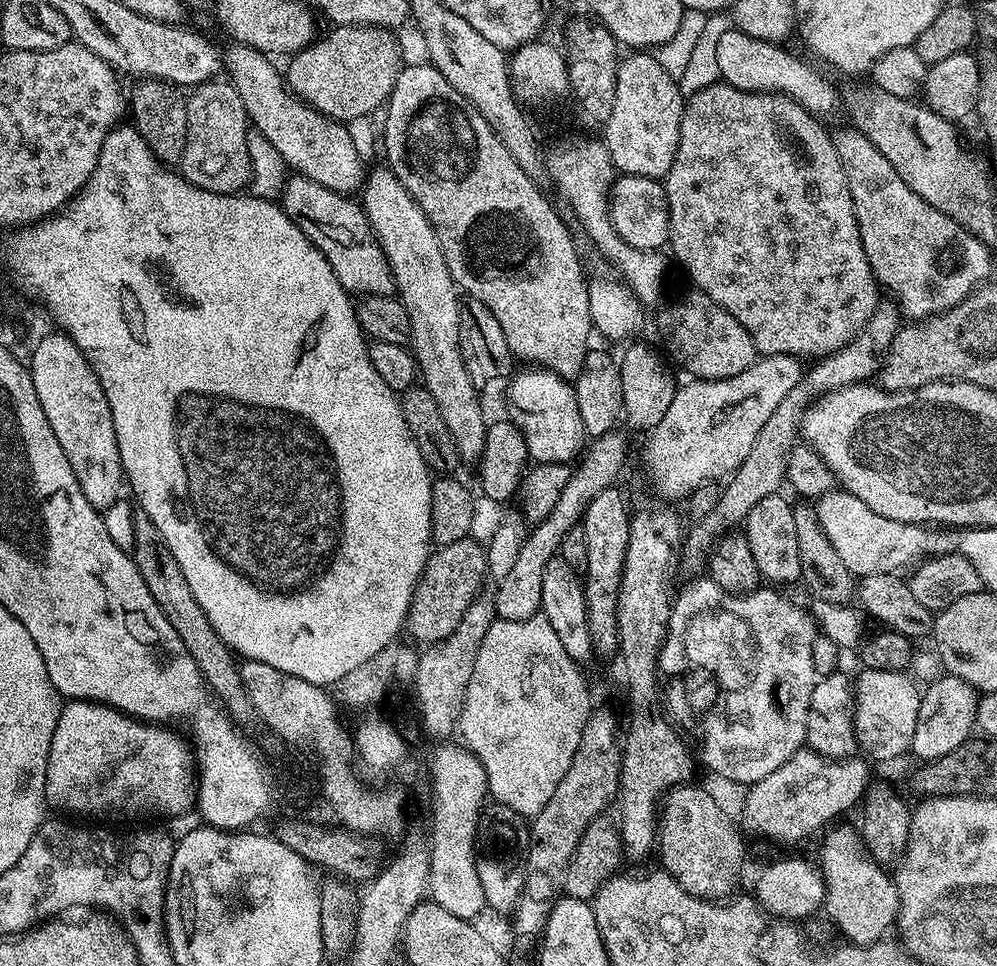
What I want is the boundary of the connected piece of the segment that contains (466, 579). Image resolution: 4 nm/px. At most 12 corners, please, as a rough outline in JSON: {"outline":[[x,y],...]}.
{"outline":[[437,547],[412,593],[406,632],[449,638],[485,583],[485,549]]}

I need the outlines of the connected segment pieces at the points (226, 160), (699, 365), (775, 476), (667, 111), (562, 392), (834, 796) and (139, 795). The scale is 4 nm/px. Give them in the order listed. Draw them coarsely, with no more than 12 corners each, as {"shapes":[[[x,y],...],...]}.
{"shapes":[[[224,78],[195,85],[178,171],[240,194],[250,121]],[[706,293],[659,309],[677,369],[725,380],[756,363],[750,334]],[[881,299],[852,343],[817,359],[682,548],[702,555],[781,491],[805,409],[871,381],[901,326]],[[644,50],[617,66],[603,125],[623,175],[660,180],[686,96]],[[547,370],[508,385],[507,419],[535,463],[586,444],[575,387]],[[795,752],[745,791],[743,827],[780,844],[863,801],[869,761]],[[68,700],[44,796],[96,816],[193,811],[171,727]]]}

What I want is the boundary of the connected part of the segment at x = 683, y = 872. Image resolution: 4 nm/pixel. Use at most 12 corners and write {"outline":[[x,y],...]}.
{"outline":[[706,789],[667,793],[658,856],[700,900],[724,902],[744,840]]}

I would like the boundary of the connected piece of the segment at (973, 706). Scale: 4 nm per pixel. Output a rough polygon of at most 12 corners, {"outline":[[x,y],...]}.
{"outline":[[941,675],[920,697],[911,753],[937,760],[974,732],[980,694]]}

